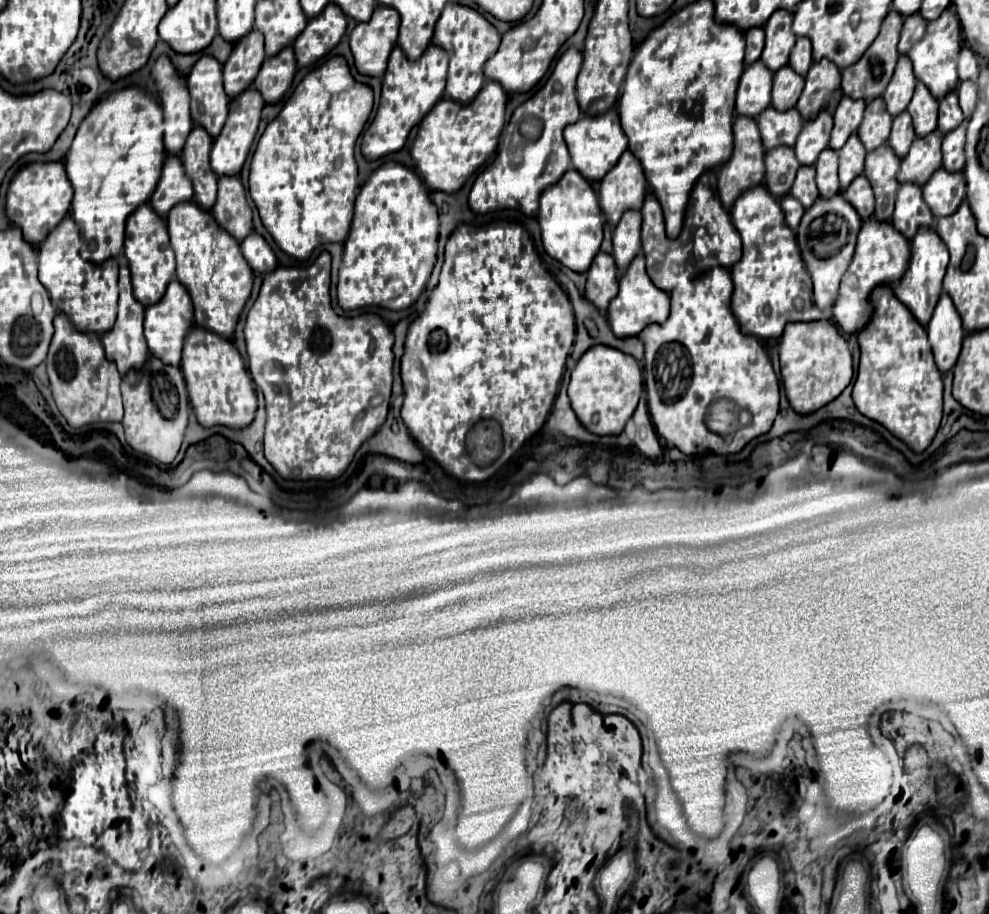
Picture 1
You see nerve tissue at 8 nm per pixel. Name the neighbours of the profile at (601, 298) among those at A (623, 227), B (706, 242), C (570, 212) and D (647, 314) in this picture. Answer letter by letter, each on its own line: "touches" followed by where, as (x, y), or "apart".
A: touches (615, 263)
B: apart
C: touches (591, 261)
D: touches (616, 294)

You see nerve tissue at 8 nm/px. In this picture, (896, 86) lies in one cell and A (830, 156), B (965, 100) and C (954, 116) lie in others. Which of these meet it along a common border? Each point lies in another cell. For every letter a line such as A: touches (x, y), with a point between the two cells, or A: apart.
A: apart
B: apart
C: apart

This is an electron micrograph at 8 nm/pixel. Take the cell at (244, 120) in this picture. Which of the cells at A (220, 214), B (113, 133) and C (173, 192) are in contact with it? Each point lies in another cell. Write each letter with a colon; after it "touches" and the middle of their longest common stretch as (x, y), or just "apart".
A: touches (229, 174)
B: apart
C: apart

